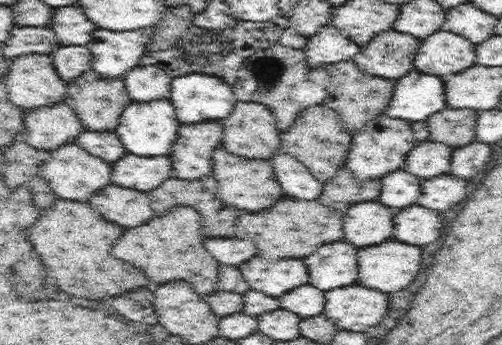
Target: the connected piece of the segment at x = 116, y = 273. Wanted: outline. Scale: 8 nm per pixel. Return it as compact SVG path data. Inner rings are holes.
M62 199L30 229L30 241L46 265L48 283L54 281L62 291L92 301L106 299L108 295L122 297L148 287L148 279L140 269L112 257L110 251L120 241L120 235L124 235L124 229L100 217L88 203Z

